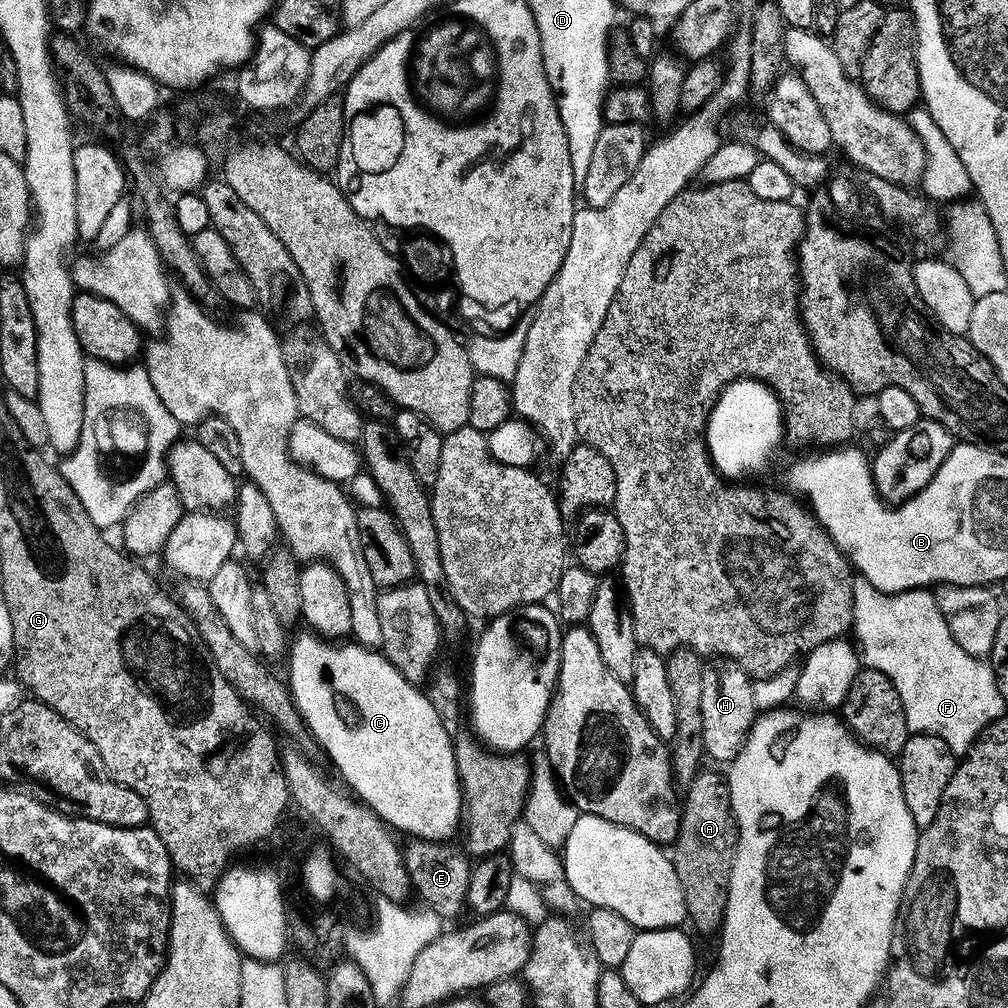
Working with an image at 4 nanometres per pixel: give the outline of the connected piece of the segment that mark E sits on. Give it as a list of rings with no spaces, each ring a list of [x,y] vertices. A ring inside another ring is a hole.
[[[412,838],[403,845],[402,853],[408,877],[414,892],[425,900],[427,911],[435,912],[441,921],[452,920],[461,911],[465,911],[470,890],[470,874],[472,864],[469,857],[459,847],[438,840],[421,840]]]

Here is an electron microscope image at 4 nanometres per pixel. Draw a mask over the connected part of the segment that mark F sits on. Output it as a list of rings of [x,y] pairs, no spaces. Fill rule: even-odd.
[[[856,578],[852,582],[852,597],[854,598],[854,606],[852,607],[854,613],[854,636],[860,639],[858,648],[862,653],[863,663],[874,670],[882,670],[882,674],[886,674],[886,678],[890,678],[890,682],[894,682],[894,690],[898,690],[898,698],[908,701],[908,703],[905,703],[904,713],[906,714],[909,733],[929,732],[938,738],[942,738],[942,742],[946,742],[946,746],[950,746],[952,752],[957,754],[967,753],[968,749],[976,743],[977,736],[992,721],[1005,715],[1006,712],[1006,706],[1002,702],[1002,694],[998,694],[996,675],[992,673],[991,663],[985,662],[979,656],[966,654],[966,650],[962,650],[962,646],[958,646],[958,642],[954,642],[947,623],[944,621],[943,614],[939,612],[936,597],[929,589],[911,588],[909,592],[883,592],[882,590],[878,590],[869,580]]]

